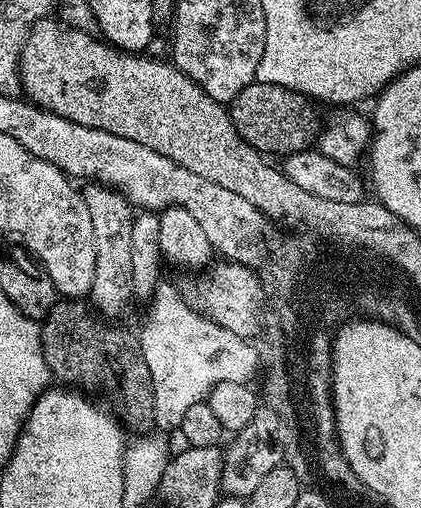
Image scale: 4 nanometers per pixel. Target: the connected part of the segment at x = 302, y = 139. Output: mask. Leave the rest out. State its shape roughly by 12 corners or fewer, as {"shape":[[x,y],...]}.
{"shape":[[253,81],[227,106],[259,153],[309,148],[309,98]]}

